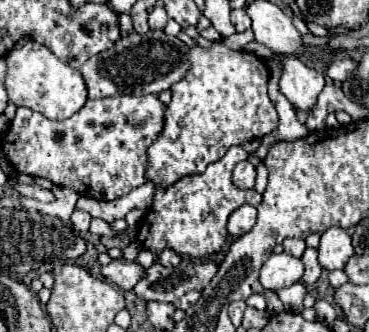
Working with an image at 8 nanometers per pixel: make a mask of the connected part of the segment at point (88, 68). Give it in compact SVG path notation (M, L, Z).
M149 30L147 34L129 32L115 42L113 48L91 56L79 68L89 98L105 98L119 94L159 94L171 88L189 72L189 46L177 36L167 36L163 30Z

